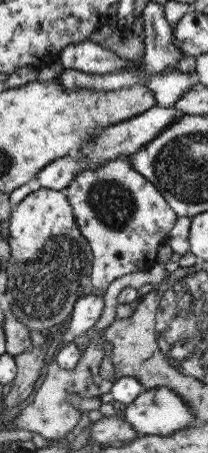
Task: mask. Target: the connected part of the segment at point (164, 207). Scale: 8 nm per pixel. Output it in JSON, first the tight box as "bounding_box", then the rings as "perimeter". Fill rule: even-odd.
{"bounding_box":[64,155,179,291],"perimeter":[[[120,155],[101,166],[80,170],[64,190],[93,252],[91,285],[96,290],[106,291],[117,278],[152,268],[160,244],[168,240],[179,217],[161,191],[133,169],[129,156]]]}

